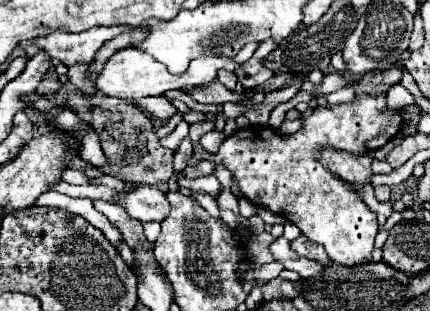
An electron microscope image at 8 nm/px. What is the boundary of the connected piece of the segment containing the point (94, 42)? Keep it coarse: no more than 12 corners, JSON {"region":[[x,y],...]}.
{"region":[[126,27],[60,29],[22,41],[28,57],[44,49],[52,59],[90,63],[96,51]]}

